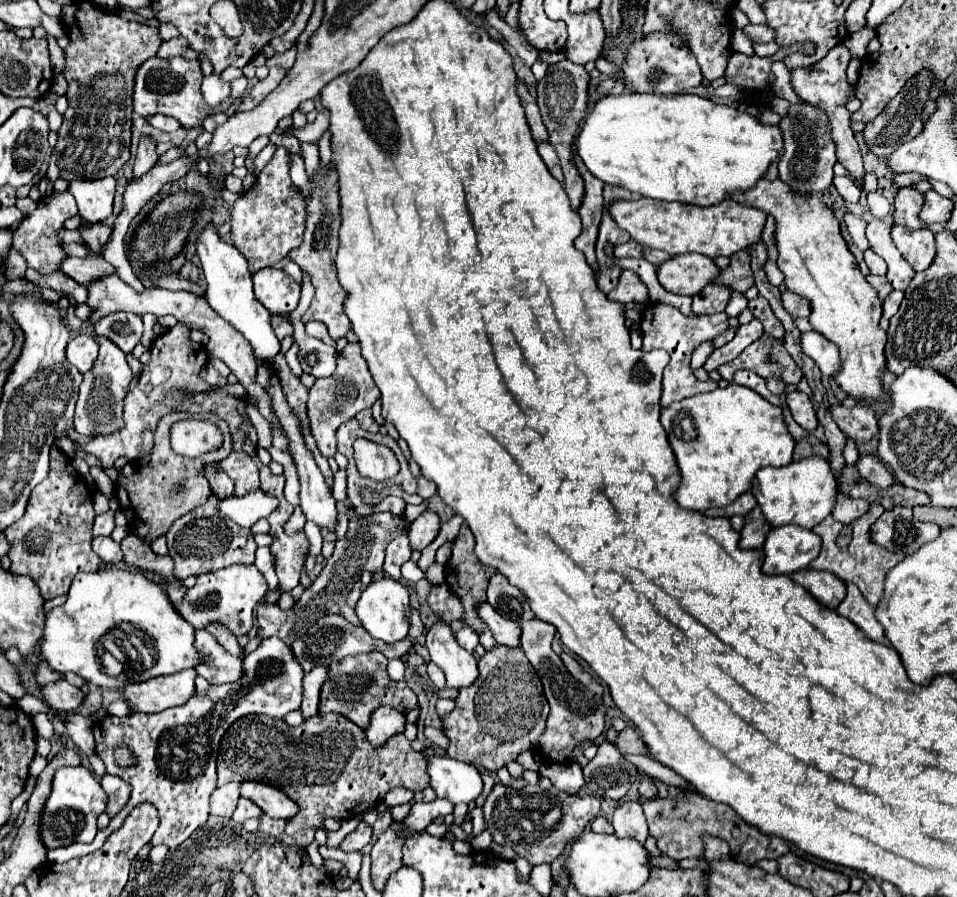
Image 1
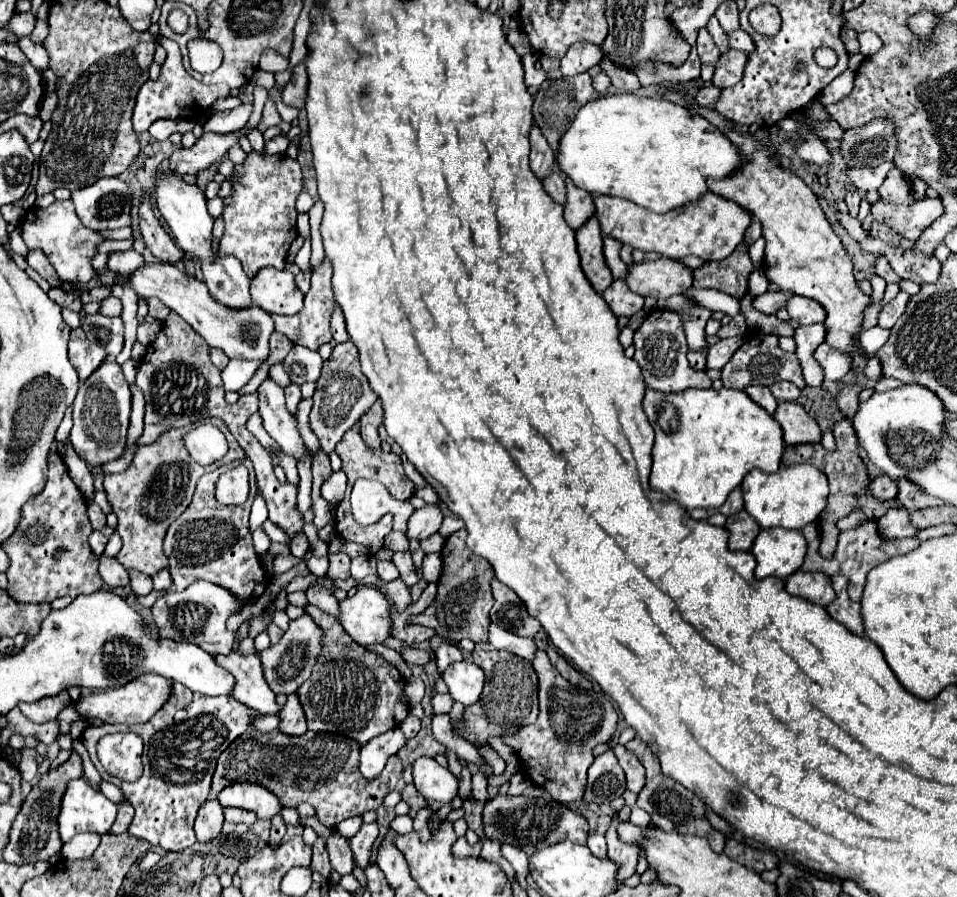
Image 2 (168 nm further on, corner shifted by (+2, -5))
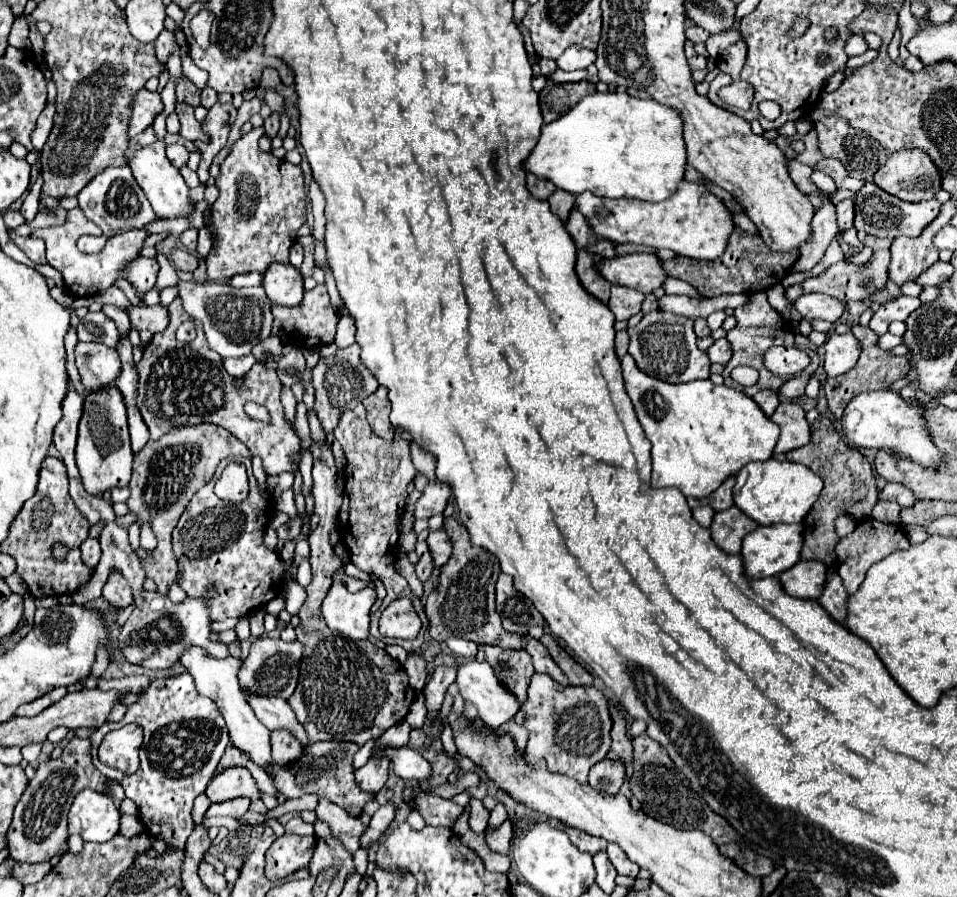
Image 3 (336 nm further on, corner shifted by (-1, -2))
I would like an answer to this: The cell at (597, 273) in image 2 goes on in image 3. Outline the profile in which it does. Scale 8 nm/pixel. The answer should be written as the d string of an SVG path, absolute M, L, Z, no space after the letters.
M578 250L576 276L578 276L580 284L584 286L584 290L588 294L592 294L596 300L608 304L608 298L610 298L610 282L606 282L606 280L600 278L600 274L594 270L594 262L596 262L596 256L592 256L586 250Z

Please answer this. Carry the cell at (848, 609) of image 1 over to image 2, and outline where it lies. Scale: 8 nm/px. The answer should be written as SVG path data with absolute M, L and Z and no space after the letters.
M833 575L831 581L833 581L833 589L837 591L837 599L827 607L827 613L829 613L835 621L843 623L851 633L863 637L865 633L863 633L861 605L859 605L859 603L853 603L853 601L847 597L847 585L849 585L847 577L843 577L843 575Z

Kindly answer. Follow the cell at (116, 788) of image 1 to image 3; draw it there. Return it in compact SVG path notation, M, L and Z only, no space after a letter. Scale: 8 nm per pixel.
M121 816L119 833L126 838L131 838L146 833L146 829L143 824L140 824L138 816Z

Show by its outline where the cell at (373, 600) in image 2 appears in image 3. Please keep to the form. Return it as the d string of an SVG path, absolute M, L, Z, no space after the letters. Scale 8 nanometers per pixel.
M334 582L320 610L332 630L352 640L366 640L370 628L370 608L374 602L376 590L372 586L352 594L342 582Z

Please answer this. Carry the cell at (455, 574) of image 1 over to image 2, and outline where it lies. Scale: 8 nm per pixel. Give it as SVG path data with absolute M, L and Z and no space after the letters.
M459 529L451 537L447 537L441 557L443 557L443 571L437 581L439 591L431 607L427 607L421 615L413 615L411 621L433 627L437 635L441 635L447 641L459 643L461 639L471 639L473 643L487 641L487 627L489 627L489 609L493 605L493 595L491 595L491 579L493 579L493 569L491 565L471 553L465 545L467 531Z

